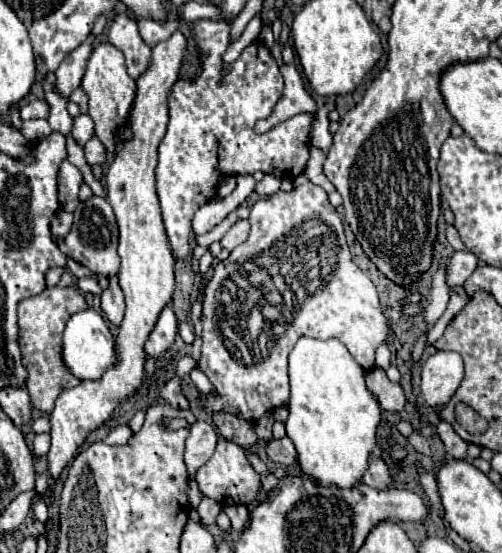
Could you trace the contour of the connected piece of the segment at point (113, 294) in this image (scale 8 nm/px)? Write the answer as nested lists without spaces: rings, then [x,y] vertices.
[[[109,276],[109,286],[101,292],[101,308],[107,314],[111,324],[115,326],[121,324],[123,312],[125,312],[125,298],[117,276]]]

